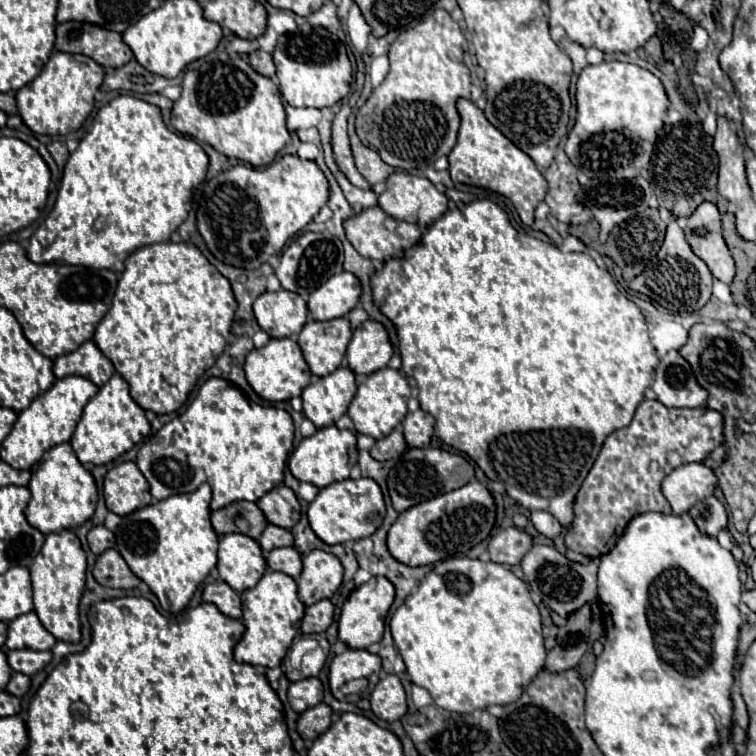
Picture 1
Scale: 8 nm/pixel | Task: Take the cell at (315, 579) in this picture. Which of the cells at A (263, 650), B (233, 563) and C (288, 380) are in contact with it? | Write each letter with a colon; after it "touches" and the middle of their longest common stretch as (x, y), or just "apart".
A: touches (297, 594)
B: apart
C: apart

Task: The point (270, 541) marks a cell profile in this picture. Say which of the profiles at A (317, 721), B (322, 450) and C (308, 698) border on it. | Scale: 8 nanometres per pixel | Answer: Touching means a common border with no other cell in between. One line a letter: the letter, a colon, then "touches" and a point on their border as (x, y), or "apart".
A: apart
B: apart
C: apart

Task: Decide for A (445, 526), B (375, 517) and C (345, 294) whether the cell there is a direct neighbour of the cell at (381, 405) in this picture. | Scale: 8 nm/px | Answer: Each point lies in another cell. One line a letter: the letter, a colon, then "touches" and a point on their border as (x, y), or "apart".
A: apart
B: apart
C: apart

